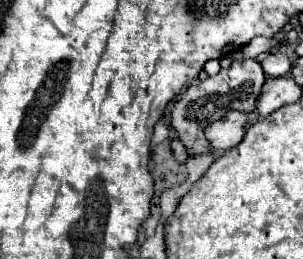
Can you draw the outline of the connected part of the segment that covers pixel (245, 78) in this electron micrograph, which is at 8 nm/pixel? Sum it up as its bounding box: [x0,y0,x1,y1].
[170,60,266,154]

